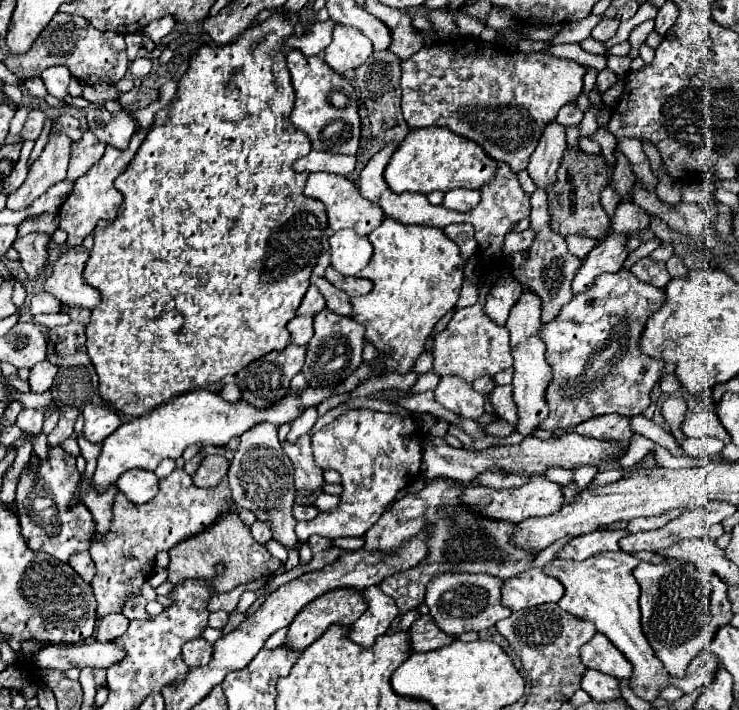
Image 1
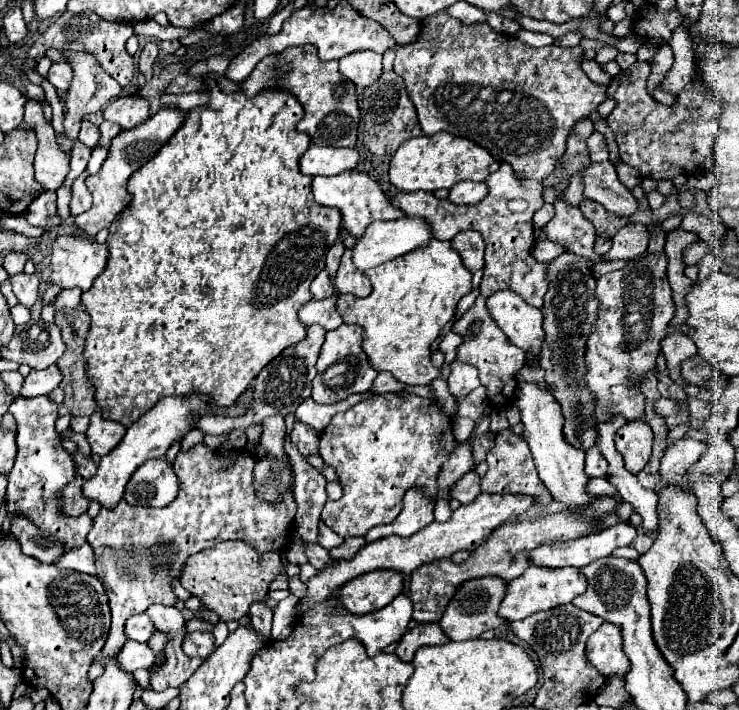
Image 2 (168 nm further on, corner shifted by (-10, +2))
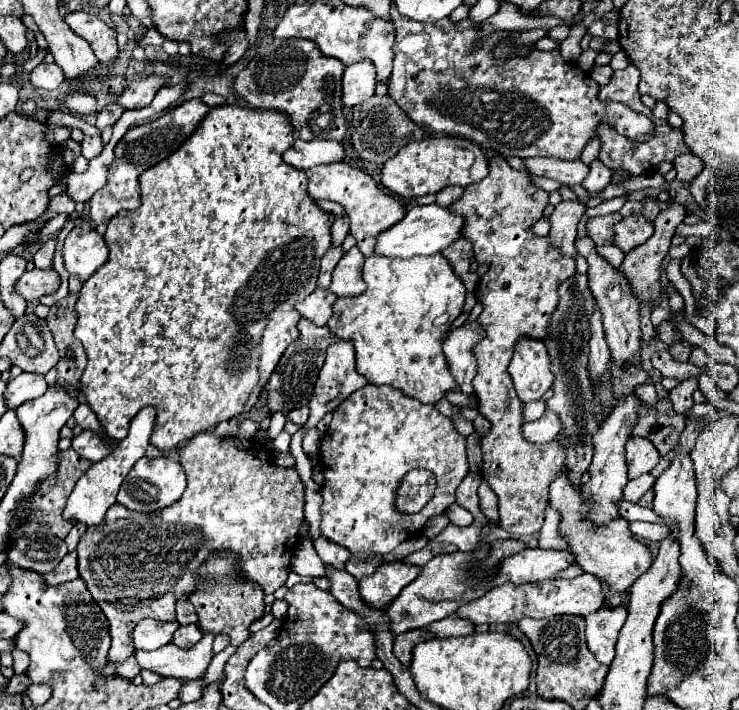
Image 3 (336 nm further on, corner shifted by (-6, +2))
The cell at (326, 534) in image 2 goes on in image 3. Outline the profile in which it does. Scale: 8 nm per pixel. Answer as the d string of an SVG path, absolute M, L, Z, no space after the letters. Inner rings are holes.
M318 538L314 540L314 548L322 560L324 566L328 568L336 568L336 570L344 570L346 562L350 560L348 550L344 550L342 546L336 546L334 542L328 542L328 538Z

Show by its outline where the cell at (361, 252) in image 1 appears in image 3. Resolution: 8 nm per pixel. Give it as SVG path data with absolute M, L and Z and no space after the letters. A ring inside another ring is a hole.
M436 204L430 206L414 206L408 210L404 220L400 220L396 226L388 228L386 232L380 234L376 254L380 256L400 256L400 258L412 258L420 254L440 254L444 248L454 244L456 240L462 238L462 226L464 218L460 212L454 212L450 208L440 208Z

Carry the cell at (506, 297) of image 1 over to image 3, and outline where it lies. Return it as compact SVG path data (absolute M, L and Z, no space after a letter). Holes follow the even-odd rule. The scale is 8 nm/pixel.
M530 338L518 342L508 372L522 402L540 400L552 388L554 382L546 346Z

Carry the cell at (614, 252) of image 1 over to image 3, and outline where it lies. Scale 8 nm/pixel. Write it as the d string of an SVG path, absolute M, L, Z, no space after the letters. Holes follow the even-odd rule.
M632 214L628 218L622 218L620 224L614 226L616 232L616 246L620 246L624 252L630 252L632 248L646 242L646 238L652 236L654 224L648 222L642 214Z

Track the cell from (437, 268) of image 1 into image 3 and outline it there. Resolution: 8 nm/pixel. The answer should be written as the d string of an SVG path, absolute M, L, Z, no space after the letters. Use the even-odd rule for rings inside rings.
M442 254L412 258L372 256L366 258L364 264L364 280L368 286L366 292L354 298L338 298L334 304L334 314L326 326L338 338L350 340L354 344L356 370L370 384L388 384L418 402L436 404L456 386L456 380L450 374L446 356L442 352L442 342L446 340L450 325L464 308L466 288L462 280L452 272L450 262Z

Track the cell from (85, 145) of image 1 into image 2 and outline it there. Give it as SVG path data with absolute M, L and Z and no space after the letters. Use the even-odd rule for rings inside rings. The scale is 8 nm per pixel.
M104 122L100 126L100 142L98 142L98 148L110 148L112 144L112 138L120 132L120 126L112 124L112 122Z

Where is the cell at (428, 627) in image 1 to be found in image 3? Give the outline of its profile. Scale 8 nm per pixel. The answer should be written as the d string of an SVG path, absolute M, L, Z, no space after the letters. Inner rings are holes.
M420 628L420 630L410 630L410 632L404 632L404 634L398 634L394 636L394 654L396 658L402 662L402 666L410 666L410 658L412 658L412 648L418 644L418 642L424 642L432 638L432 634L426 630L426 628Z

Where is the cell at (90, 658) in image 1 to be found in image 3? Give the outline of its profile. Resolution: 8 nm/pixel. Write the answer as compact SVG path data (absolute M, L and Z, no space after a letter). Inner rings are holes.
M204 634L192 650L180 650L178 646L162 646L160 650L144 652L136 650L136 660L142 668L148 668L160 676L172 676L180 680L204 678L208 664L212 662L212 634Z

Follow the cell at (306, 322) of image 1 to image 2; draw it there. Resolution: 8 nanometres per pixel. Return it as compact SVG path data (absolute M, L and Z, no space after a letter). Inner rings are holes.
M336 296L326 298L324 302L316 302L310 300L308 304L304 304L298 310L298 318L304 326L312 326L312 324L320 324L324 330L332 330L338 328L342 324L340 314L336 312Z

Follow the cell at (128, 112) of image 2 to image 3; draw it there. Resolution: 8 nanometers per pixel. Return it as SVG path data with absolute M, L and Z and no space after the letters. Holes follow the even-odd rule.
M154 74L144 76L144 78L140 78L140 80L130 82L130 84L126 86L126 90L122 92L122 96L118 98L118 102L120 102L120 106L124 106L126 110L144 108L144 106L148 106L148 104L154 100L156 92L158 92L162 86L164 86L164 80L162 80L160 76L154 76Z

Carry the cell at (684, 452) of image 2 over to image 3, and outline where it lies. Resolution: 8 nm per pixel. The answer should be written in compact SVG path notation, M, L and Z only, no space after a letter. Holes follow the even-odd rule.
M652 474L638 476L638 478L630 480L630 482L624 486L624 494L622 494L622 498L634 504L634 502L638 502L638 500L640 500L640 498L642 498L650 488L652 488L652 484L654 484Z

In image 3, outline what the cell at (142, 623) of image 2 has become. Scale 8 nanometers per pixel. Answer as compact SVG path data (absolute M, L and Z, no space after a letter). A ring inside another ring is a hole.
M144 620L134 628L134 646L138 650L158 650L170 644L174 632L180 627L178 622L160 622L160 620Z

